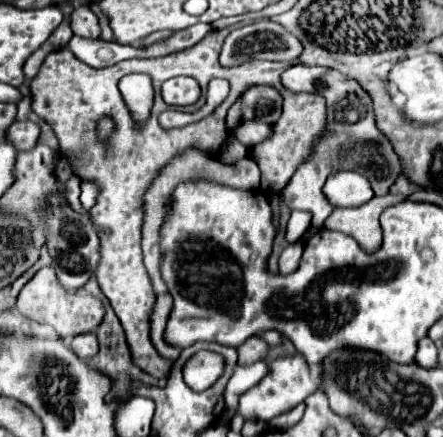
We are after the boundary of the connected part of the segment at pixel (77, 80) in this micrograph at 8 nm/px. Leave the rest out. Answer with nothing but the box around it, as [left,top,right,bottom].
[30,23,290,379]

